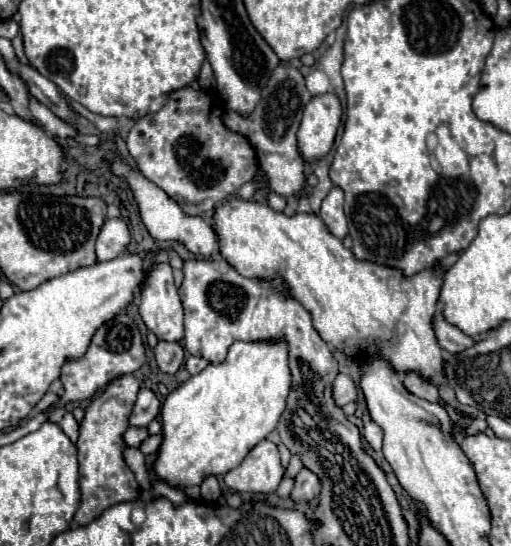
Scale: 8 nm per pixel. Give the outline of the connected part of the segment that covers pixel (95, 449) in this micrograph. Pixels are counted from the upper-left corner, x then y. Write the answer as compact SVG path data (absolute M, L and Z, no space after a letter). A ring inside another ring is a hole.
M126 374L112 380L100 394L96 394L84 410L84 418L80 422L78 436L78 466L80 466L80 506L74 514L76 526L86 526L94 518L98 518L106 508L132 502L138 498L138 482L134 472L128 468L124 460L126 442L122 434L126 432L126 418L132 412L136 402L136 394L140 390L140 382Z

